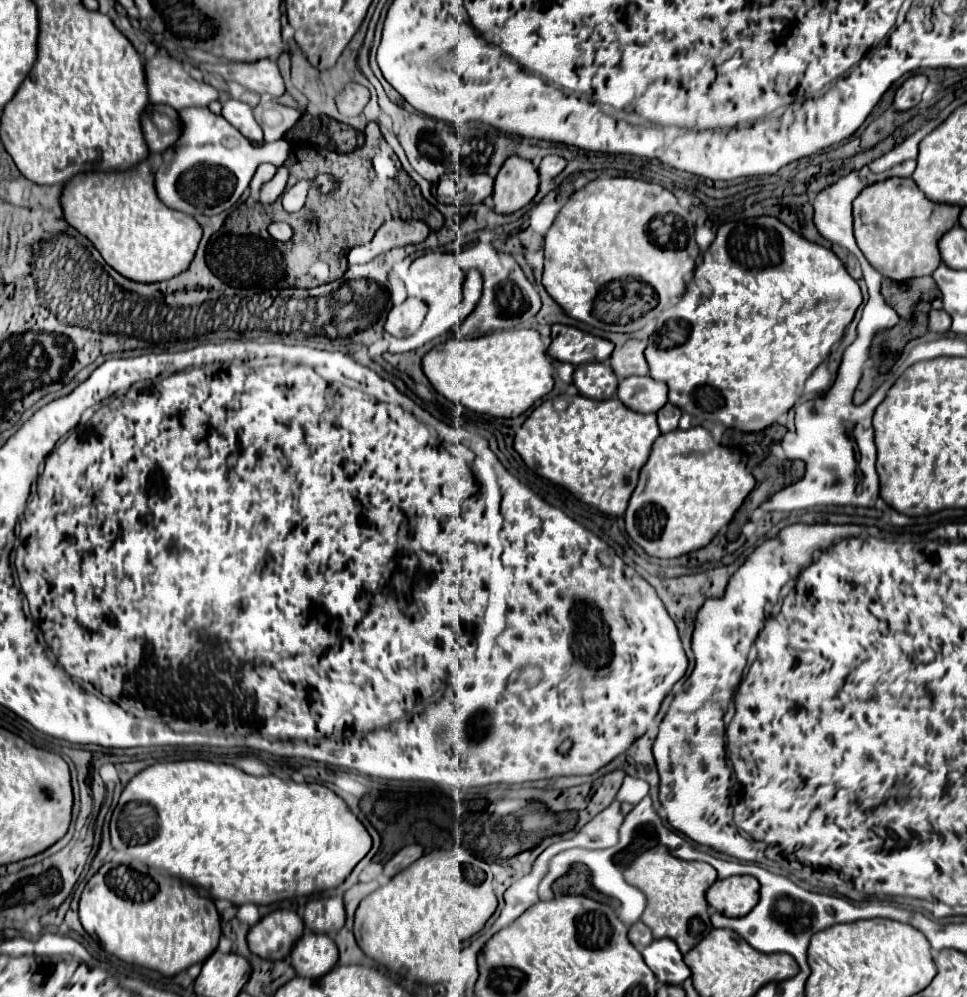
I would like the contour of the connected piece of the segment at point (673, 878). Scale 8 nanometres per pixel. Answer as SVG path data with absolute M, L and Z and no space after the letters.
M658 844L644 854L640 854L626 870L624 878L628 884L644 892L648 904L642 914L642 922L652 930L654 938L670 938L678 944L680 952L690 952L704 936L710 934L710 914L708 902L704 898L706 890L716 882L716 870L706 862L686 862L670 856L668 848Z

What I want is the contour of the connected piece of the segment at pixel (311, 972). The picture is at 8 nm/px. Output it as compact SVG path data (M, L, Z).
M304 932L302 940L294 946L292 966L302 978L318 978L326 976L338 964L338 948L332 938Z

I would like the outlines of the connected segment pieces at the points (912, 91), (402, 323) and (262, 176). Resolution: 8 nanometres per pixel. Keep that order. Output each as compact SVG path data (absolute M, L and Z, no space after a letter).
M910 76L898 90L896 90L896 96L894 96L894 108L904 112L904 110L910 110L914 108L920 98L922 98L922 92L928 84L928 78L926 76Z
M406 298L400 306L394 306L386 320L386 332L392 336L404 338L412 336L424 322L424 316L428 312L428 306L418 298Z
M262 164L262 166L258 166L258 170L256 170L256 174L254 174L252 182L250 182L252 196L256 196L256 194L260 192L260 186L262 186L264 182L272 180L274 174L276 174L276 166L272 166L272 164Z

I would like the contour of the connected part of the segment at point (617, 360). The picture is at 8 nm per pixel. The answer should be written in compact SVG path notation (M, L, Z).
M628 340L622 348L616 348L610 356L610 366L618 380L626 376L646 376L648 374L648 364L644 358L644 340Z

